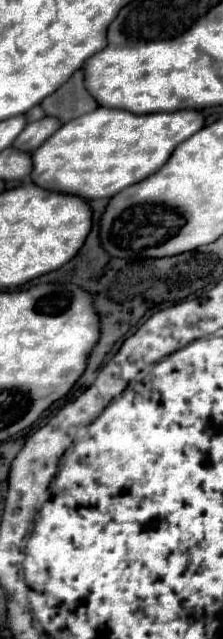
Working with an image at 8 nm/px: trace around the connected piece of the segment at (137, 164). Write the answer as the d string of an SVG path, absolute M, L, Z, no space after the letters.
M98 107L92 113L64 123L50 141L32 153L34 169L30 179L44 189L74 193L84 199L114 197L122 189L160 171L174 149L200 131L204 121L206 117L200 109L136 115L122 109Z

